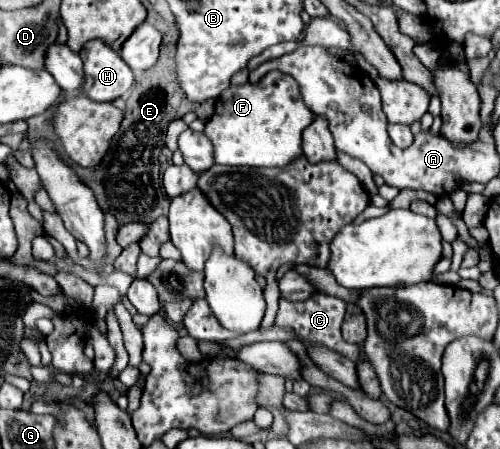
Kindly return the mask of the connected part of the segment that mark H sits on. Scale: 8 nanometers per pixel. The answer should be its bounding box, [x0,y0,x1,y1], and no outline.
[79,40,133,102]

